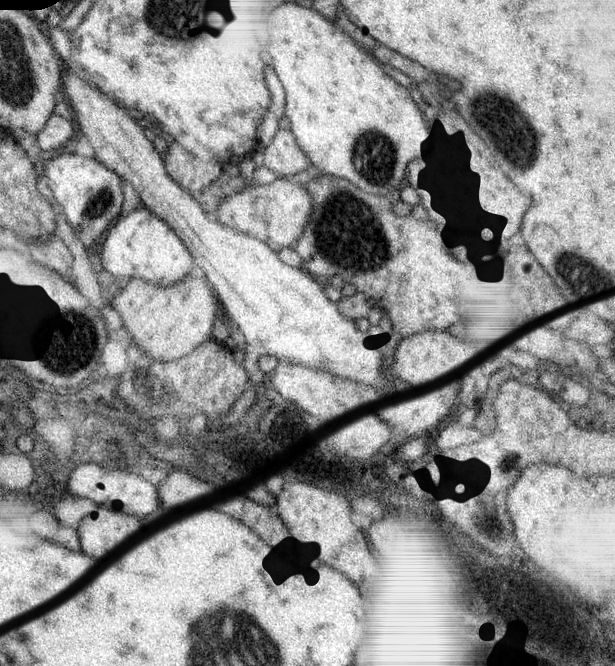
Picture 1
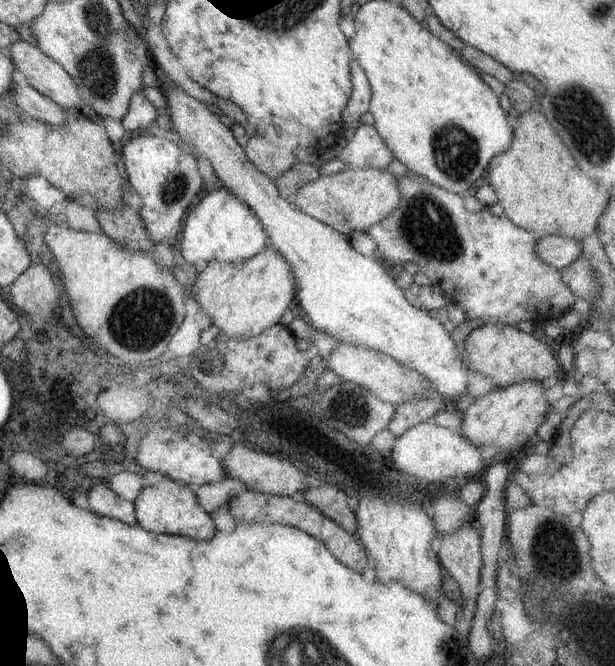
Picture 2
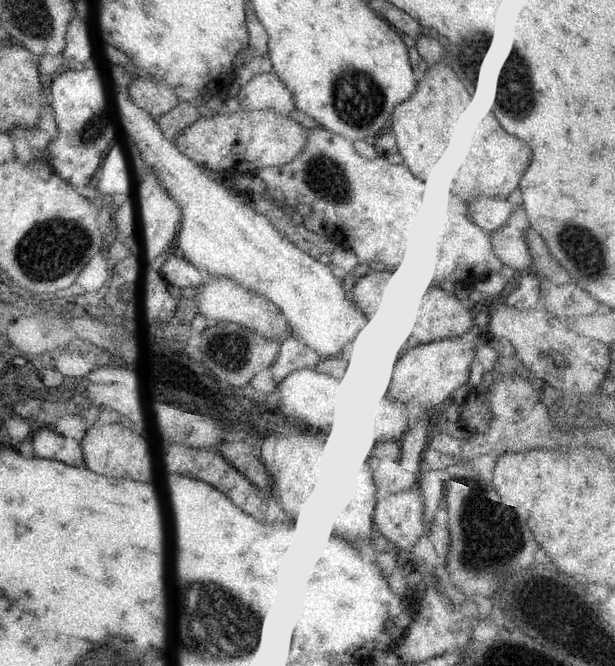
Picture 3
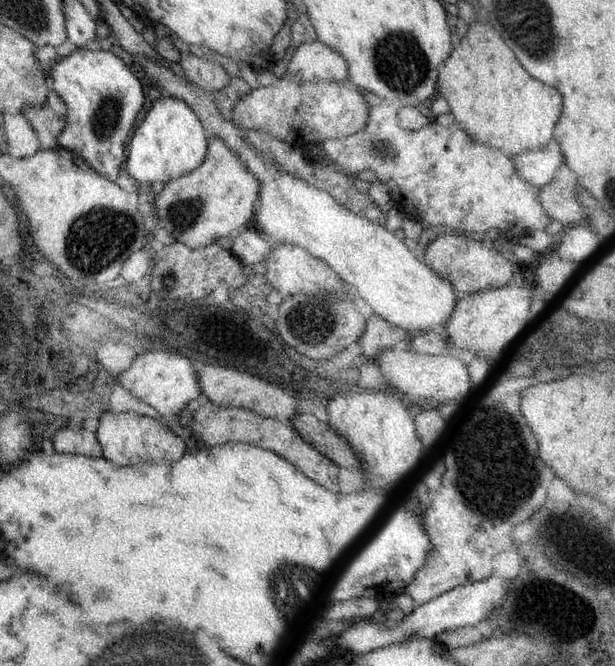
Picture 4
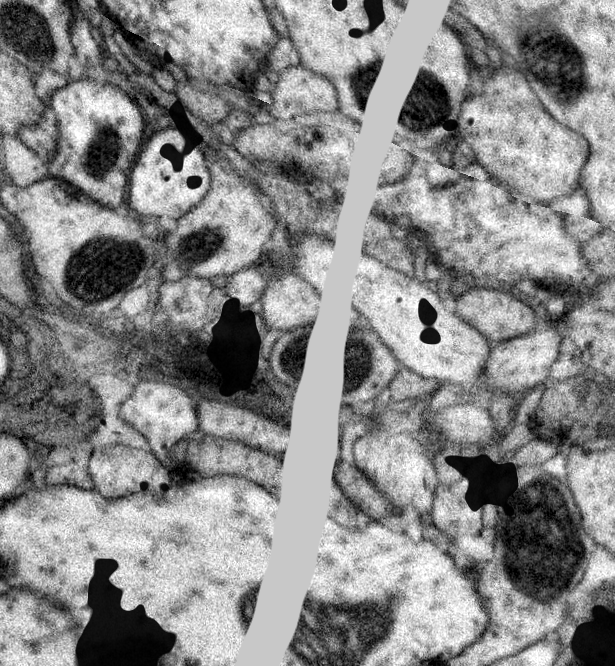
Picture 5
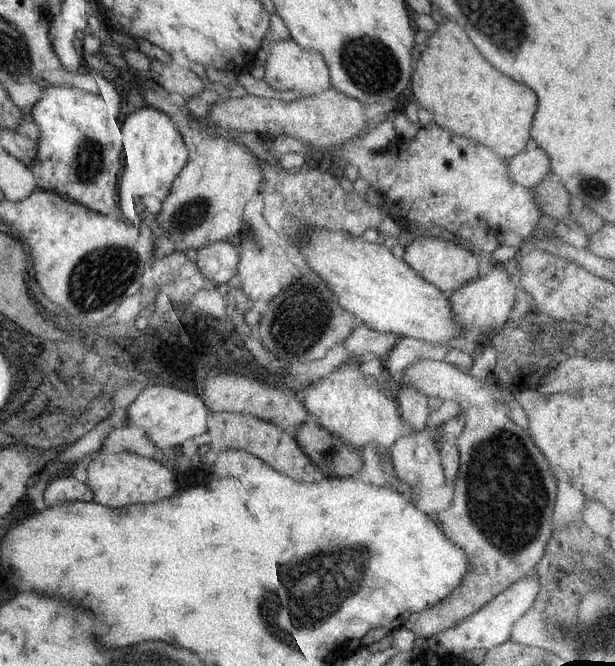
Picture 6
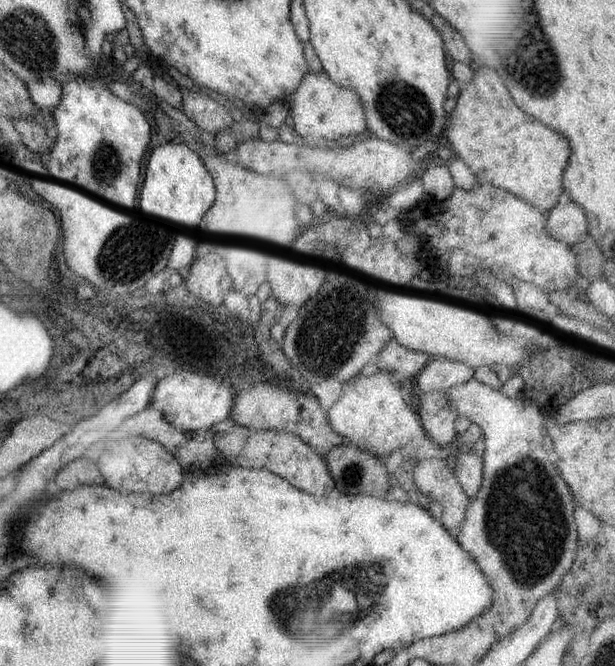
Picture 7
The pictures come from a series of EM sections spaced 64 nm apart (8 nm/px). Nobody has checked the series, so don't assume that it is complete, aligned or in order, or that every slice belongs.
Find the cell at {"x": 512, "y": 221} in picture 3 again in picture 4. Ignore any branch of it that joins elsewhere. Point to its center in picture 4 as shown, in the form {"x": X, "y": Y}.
{"x": 558, "y": 200}

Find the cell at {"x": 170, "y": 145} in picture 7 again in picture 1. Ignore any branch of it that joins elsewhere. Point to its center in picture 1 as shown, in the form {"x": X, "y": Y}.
{"x": 142, "y": 246}

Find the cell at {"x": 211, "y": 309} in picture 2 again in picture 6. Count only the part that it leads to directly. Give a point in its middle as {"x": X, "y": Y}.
{"x": 205, "y": 205}

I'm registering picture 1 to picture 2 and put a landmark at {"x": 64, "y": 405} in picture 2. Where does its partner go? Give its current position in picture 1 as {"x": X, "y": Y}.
{"x": 2, "y": 433}

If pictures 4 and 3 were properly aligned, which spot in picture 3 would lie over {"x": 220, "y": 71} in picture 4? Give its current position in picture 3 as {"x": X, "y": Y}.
{"x": 167, "y": 94}

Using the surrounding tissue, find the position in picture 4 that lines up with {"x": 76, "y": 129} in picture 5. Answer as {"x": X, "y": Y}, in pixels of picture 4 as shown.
{"x": 73, "y": 97}

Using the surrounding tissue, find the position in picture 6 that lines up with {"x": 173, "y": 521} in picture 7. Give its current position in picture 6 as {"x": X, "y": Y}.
{"x": 166, "y": 532}

